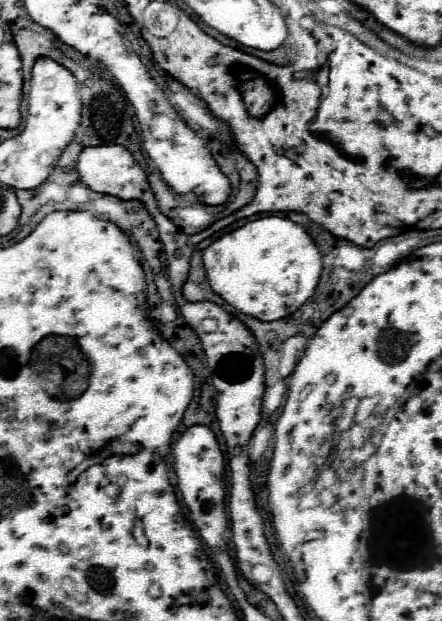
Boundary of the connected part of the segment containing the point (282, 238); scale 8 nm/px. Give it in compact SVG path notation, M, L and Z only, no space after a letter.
M280 216L258 218L254 222L248 222L248 224L240 226L240 228L236 228L236 230L232 230L230 234L224 234L222 238L214 240L204 250L202 258L204 258L206 278L210 282L210 288L216 294L220 294L230 306L240 310L242 314L248 314L252 318L266 320L266 322L280 320L280 318L286 318L286 316L294 314L314 294L314 290L316 290L314 294L315 301L316 292L320 290L320 286L324 282L328 282L334 268L344 268L344 270L350 270L350 272L370 268L369 261L374 257L375 248L381 245L381 243L377 243L372 248L362 248L345 239L338 238L338 240L340 240L340 246L334 252L322 254L320 248L318 248L318 242L300 224L296 224L296 222L288 220L288 218L280 218Z

